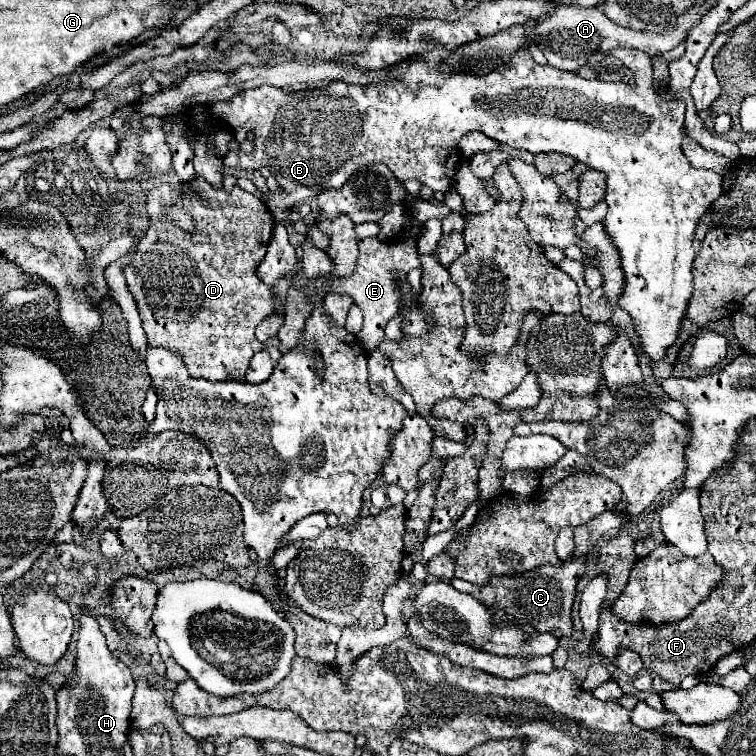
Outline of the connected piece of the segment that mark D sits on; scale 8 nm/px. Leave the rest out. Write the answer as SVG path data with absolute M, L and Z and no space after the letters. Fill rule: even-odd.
M196 177L190 183L164 183L156 187L148 195L146 209L152 225L138 241L138 251L132 263L124 269L124 277L128 291L138 303L148 343L152 347L166 347L178 353L192 377L202 377L206 381L244 381L252 355L264 349L264 345L256 341L254 329L278 311L270 287L256 275L256 267L266 255L266 245L274 229L270 211L258 197L242 191L240 187L226 193L224 189L214 189L202 177ZM172 203L192 213L196 221L196 231L192 235L160 219L162 209Z

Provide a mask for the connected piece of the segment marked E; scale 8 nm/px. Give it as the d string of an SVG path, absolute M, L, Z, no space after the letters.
M376 237L364 239L358 243L360 247L360 257L358 257L358 265L356 265L356 273L352 277L346 279L336 279L330 287L322 287L318 289L320 293L348 293L354 303L362 309L364 313L364 327L362 331L356 335L360 345L370 353L378 347L378 341L384 339L384 327L386 323L396 315L400 303L400 295L398 295L398 273L406 275L408 271L420 269L420 259L418 259L418 249L416 249L416 239L414 237L402 237L398 243L380 243Z

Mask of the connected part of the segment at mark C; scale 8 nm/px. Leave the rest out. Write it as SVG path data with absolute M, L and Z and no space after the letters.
M606 511L606 513L590 519L582 527L574 529L576 531L574 557L572 557L572 561L564 561L560 569L550 567L550 565L540 565L532 571L524 571L520 575L514 575L514 577L506 577L506 575L492 577L482 587L474 587L470 583L464 583L460 591L470 591L486 607L496 605L500 611L514 617L516 623L532 625L540 633L560 631L562 637L570 637L572 631L574 631L572 629L572 603L574 603L574 595L576 595L576 583L586 573L586 559L590 555L590 549L594 549L598 545L600 537L604 537L606 531L618 529L622 525L624 525L624 521L622 521L620 515L616 515L614 511Z

